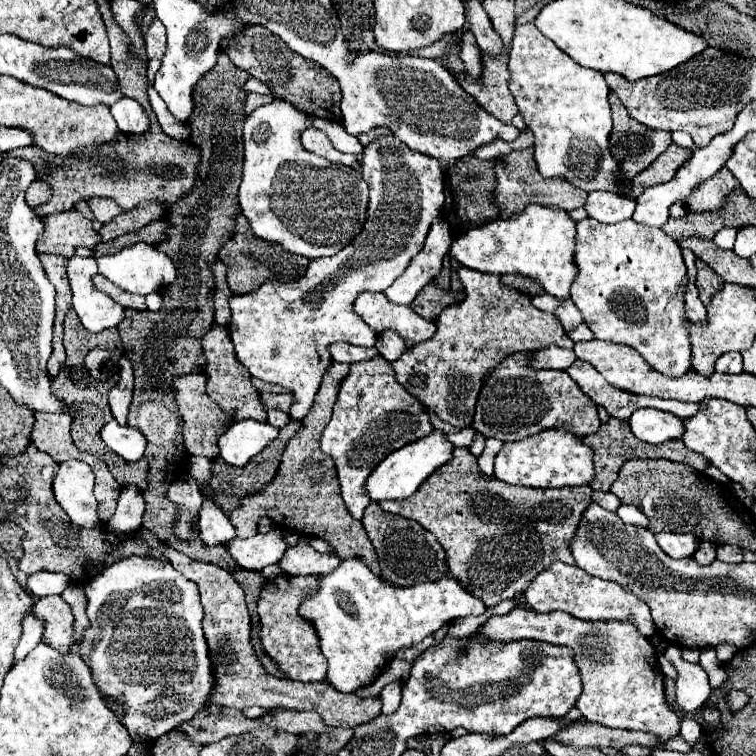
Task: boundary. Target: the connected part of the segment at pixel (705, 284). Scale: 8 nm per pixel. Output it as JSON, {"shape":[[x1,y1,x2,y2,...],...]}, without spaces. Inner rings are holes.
{"shape":[[696,259,696,267,698,267,698,281,696,281,698,293,700,293,702,303,708,305,710,299,712,299,712,295,722,289,724,281,720,279,720,275,716,275,712,269,708,269,708,265,702,263,700,259]]}

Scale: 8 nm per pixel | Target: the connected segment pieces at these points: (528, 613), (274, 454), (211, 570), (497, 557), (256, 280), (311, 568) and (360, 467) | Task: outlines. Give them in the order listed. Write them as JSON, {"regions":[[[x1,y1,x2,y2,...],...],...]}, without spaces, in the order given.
{"regions":[[[516,607,508,615,492,615,480,627,480,633,498,641,536,639,570,647,582,677,582,693,576,707,584,721,600,723,604,727,648,731,660,739,670,739,680,731,678,715,666,705,664,675,660,675,656,649,630,619,582,621,564,611,538,613,528,607]],[[290,421,288,427,280,429,278,437,268,443,268,447,264,451,260,451,256,457,252,457,248,461,246,467,232,467,232,465,226,465,222,459,216,459,214,461,214,467,212,467,212,477,206,481,206,489,204,489,204,495,208,499,212,499,212,503,216,503,226,515,230,515,230,511,234,511,238,505,240,505,240,499,248,497,248,495,254,495,254,493,260,493,276,475,278,471,278,465,280,465,280,457,284,453,284,447,288,443,288,439,292,439,296,435,296,431,300,429,300,421]],[[144,531,146,539,152,539,154,549,168,555,174,569,178,569,186,579,194,581,200,589,202,607,204,607,204,637,208,643,208,653,212,661,214,671,214,687,208,697,208,705,218,707,234,707,234,709,246,709,246,707,264,707,264,709,300,709,300,711,318,711,322,719,328,725,334,727,346,727,352,729,356,723,364,723,366,719,373,719,381,714,382,701,380,697,358,697,354,693,340,693,332,689,332,685,324,683,298,683,290,679,278,679,264,671,260,661,254,655,252,643,250,643,250,615,244,601,244,591,228,573,226,569,212,565,212,563,198,563,186,557,184,553,178,553,164,543,158,543,158,539,152,537,152,531]],[[454,449,452,459,438,467,418,491,402,501,380,501,380,507,388,513,396,513,406,519,416,519,426,531,434,533,446,551,448,577,456,579,468,593,482,599,490,609,504,599,514,599,524,593,530,579,544,571,552,561,564,561,574,565,568,551,568,543,580,523,582,511,592,503,590,487,560,487,548,491,532,491,530,487,512,487,500,483,496,477,480,473,478,459,468,449]],[[242,215,236,217,232,237,224,243,224,247,220,247,218,259,228,269,226,279,228,279,228,287,230,287,232,293,252,293,268,279,296,281,296,279,300,279,304,275,304,271,306,271,306,267,310,263,310,259,306,259,302,255,286,253,276,243,268,243,264,239,256,239,256,235,252,235,252,231,248,231,248,221]],[[300,537,298,545,292,547,292,551,286,551,280,565,288,575,318,575,334,571,340,565,340,557,322,555,314,551,304,537]],[[384,357,360,361,350,367,320,445,322,451,334,459,342,499,348,513,356,521,362,519,364,509,370,503,368,495,364,495,364,479,368,479,376,465,390,453,430,435,432,429,434,427,422,403,414,395,408,395,408,391,404,391,404,387,396,383,392,367]]]}

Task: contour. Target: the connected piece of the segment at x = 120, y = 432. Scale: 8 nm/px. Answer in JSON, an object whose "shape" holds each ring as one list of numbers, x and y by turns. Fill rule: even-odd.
{"shape":[[110,421,106,427,102,427,100,435,102,441,126,461,138,461,144,455,146,439,138,429,132,429,128,425,120,427,116,421]]}

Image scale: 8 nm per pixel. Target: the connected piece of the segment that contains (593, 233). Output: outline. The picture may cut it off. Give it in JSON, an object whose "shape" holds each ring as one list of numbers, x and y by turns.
{"shape":[[582,219,576,223,574,263,578,275,570,297,596,339,628,345,662,375,680,377,690,369,690,339,684,315,684,283,688,283,682,251,658,227,620,221,614,225]]}

